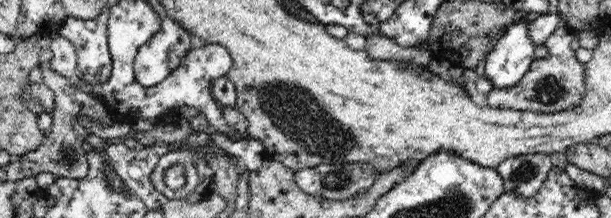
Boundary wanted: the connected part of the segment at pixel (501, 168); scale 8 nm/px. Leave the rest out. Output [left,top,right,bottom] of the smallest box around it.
[495,154,552,197]

